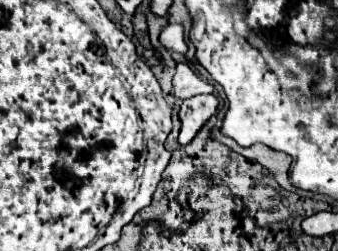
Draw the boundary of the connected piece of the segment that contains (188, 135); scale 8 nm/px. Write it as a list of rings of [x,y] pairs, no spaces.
[[[199,94],[189,100],[183,100],[179,106],[179,120],[181,120],[181,130],[179,130],[179,144],[189,144],[193,136],[199,132],[199,128],[213,116],[217,110],[217,98],[211,94]]]

